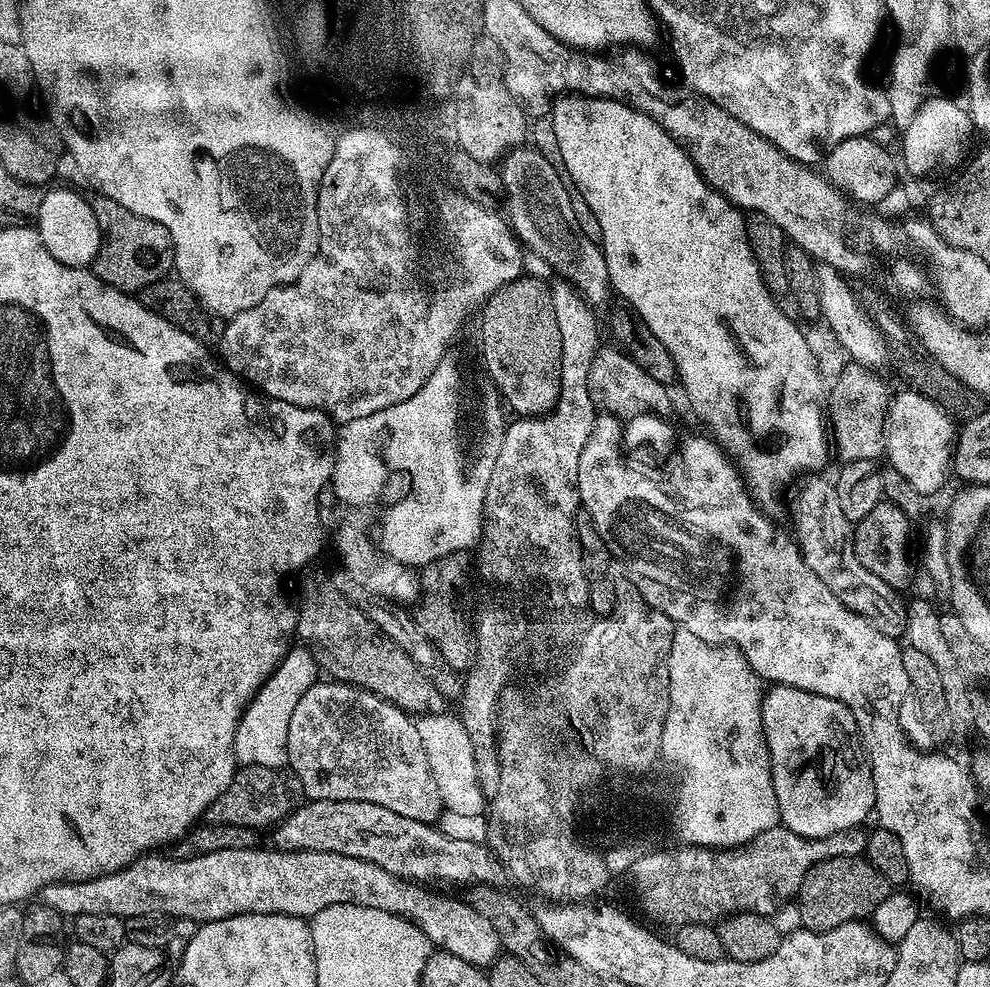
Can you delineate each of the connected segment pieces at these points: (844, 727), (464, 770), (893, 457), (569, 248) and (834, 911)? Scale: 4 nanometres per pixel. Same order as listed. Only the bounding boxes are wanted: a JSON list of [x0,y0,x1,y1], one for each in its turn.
[[764,686,876,839],[418,714,486,816],[883,390,954,497],[499,146,610,300],[798,857,890,932]]

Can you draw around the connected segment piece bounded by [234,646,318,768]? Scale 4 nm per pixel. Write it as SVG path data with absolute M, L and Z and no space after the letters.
M289 647L288 655L280 661L279 666L273 670L272 677L260 687L248 703L248 707L244 709L234 738L237 765L272 768L284 768L287 765L290 718L293 717L302 694L306 694L306 690L310 690L310 686L318 680L316 659L307 647L296 647Z

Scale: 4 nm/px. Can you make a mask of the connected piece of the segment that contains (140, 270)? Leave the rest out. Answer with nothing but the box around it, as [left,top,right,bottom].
[90,195,173,294]

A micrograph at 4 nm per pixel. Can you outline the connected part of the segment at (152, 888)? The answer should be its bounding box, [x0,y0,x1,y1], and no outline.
[38,846,502,970]

